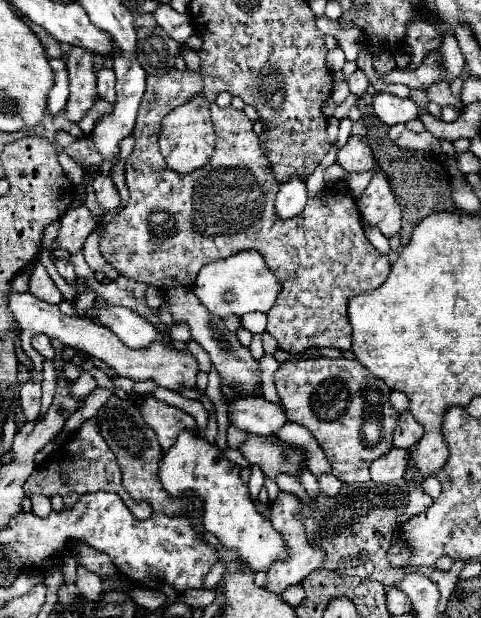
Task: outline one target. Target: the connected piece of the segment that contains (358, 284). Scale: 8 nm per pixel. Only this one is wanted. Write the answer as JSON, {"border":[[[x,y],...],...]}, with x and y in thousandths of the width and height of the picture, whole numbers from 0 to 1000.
{"border":[[[353,110],[349,120],[337,120],[337,123],[304,123],[304,152],[295,159],[295,172],[287,178],[287,194],[283,194],[283,207],[279,207],[279,223],[283,223],[283,236],[274,243],[274,249],[258,259],[258,285],[262,285],[262,301],[270,307],[270,324],[262,330],[262,337],[241,346],[225,366],[216,369],[212,375],[212,385],[208,385],[208,408],[212,414],[262,450],[279,453],[279,456],[295,456],[295,460],[312,460],[312,463],[324,463],[324,466],[345,466],[349,460],[358,460],[362,453],[374,453],[378,460],[387,463],[399,463],[407,447],[412,447],[412,437],[424,430],[424,427],[437,427],[445,421],[457,421],[457,417],[470,417],[478,411],[491,411],[491,408],[503,408],[503,405],[536,405],[549,417],[553,417],[553,427],[557,434],[574,443],[574,450],[582,450],[582,460],[586,460],[586,472],[582,479],[574,482],[574,492],[565,495],[565,502],[557,505],[557,528],[553,528],[553,537],[561,537],[574,550],[578,550],[578,560],[603,573],[620,573],[644,560],[678,560],[678,563],[703,563],[703,566],[728,566],[728,521],[723,521],[723,482],[740,479],[740,476],[753,476],[753,472],[765,472],[765,469],[778,469],[786,466],[811,443],[811,424],[807,424],[807,414],[790,411],[761,385],[757,379],[757,366],[753,366],[753,356],[748,356],[748,346],[744,346],[744,337],[740,337],[740,327],[728,314],[715,314],[715,311],[703,311],[694,304],[674,304],[657,320],[640,320],[640,330],[636,337],[628,340],[624,350],[607,353],[607,356],[582,356],[570,343],[570,320],[574,320],[574,311],[578,311],[578,298],[574,298],[574,288],[561,275],[561,262],[557,256],[545,249],[541,243],[541,233],[536,233],[536,220],[528,217],[524,210],[524,197],[511,191],[511,184],[503,178],[491,178],[482,172],[474,175],[457,175],[449,168],[437,168],[437,181],[441,181],[441,201],[445,201],[445,214],[449,214],[449,239],[445,239],[445,252],[441,259],[424,269],[424,272],[407,272],[407,278],[391,278],[383,285],[374,285],[374,278],[358,278],[358,272],[349,272],[349,265],[341,265],[341,252],[333,249],[333,236],[328,236],[328,217],[333,217],[333,197],[337,191],[358,178],[366,175],[370,168],[383,168],[387,162],[395,162],[403,152],[414,152],[420,147],[422,133],[414,117],[403,113],[370,113],[370,110]]]}

